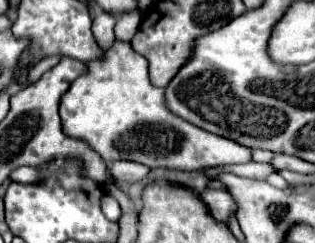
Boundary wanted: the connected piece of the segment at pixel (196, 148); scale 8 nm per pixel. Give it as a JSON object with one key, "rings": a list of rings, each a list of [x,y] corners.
{"rings":[[[116,41],[102,57],[86,63],[86,71],[78,79],[74,79],[70,89],[62,95],[60,119],[64,135],[86,141],[90,149],[104,159],[104,163],[114,163],[118,159],[124,159],[142,163],[150,169],[166,167],[178,171],[198,171],[214,165],[248,163],[252,159],[252,149],[244,149],[242,145],[236,145],[226,137],[212,135],[168,111],[164,101],[164,89],[156,89],[148,81],[148,61],[144,61],[144,57],[140,57],[134,49],[130,49],[130,43],[122,41]]]}

